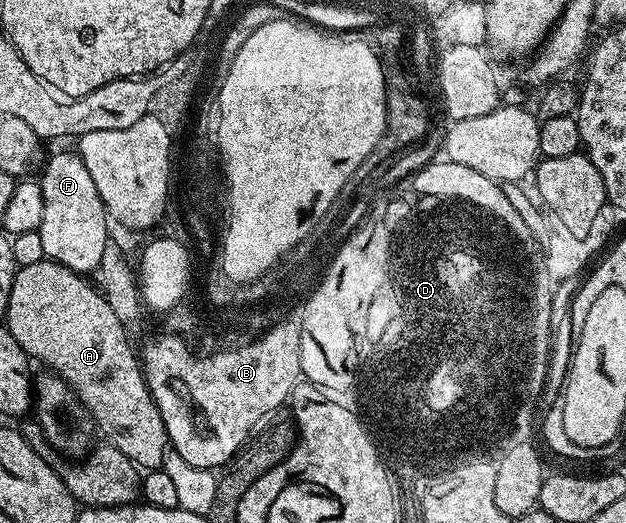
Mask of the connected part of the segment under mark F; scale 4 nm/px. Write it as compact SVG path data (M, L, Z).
M57 152L46 159L39 176L41 193L43 194L43 218L40 219L38 228L39 246L42 255L57 264L65 265L72 272L91 274L96 271L100 264L103 250L108 244L107 226L109 226L108 212L103 206L102 198L92 181L91 172L78 153Z

